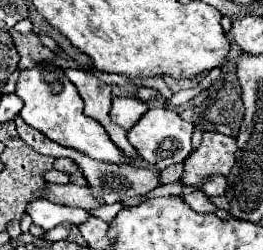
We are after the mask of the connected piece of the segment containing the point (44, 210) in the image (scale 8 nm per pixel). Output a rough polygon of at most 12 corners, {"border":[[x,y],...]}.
{"border":[[47,199],[27,205],[27,215],[41,229],[59,223],[81,225],[93,215],[85,209],[55,205]]}

